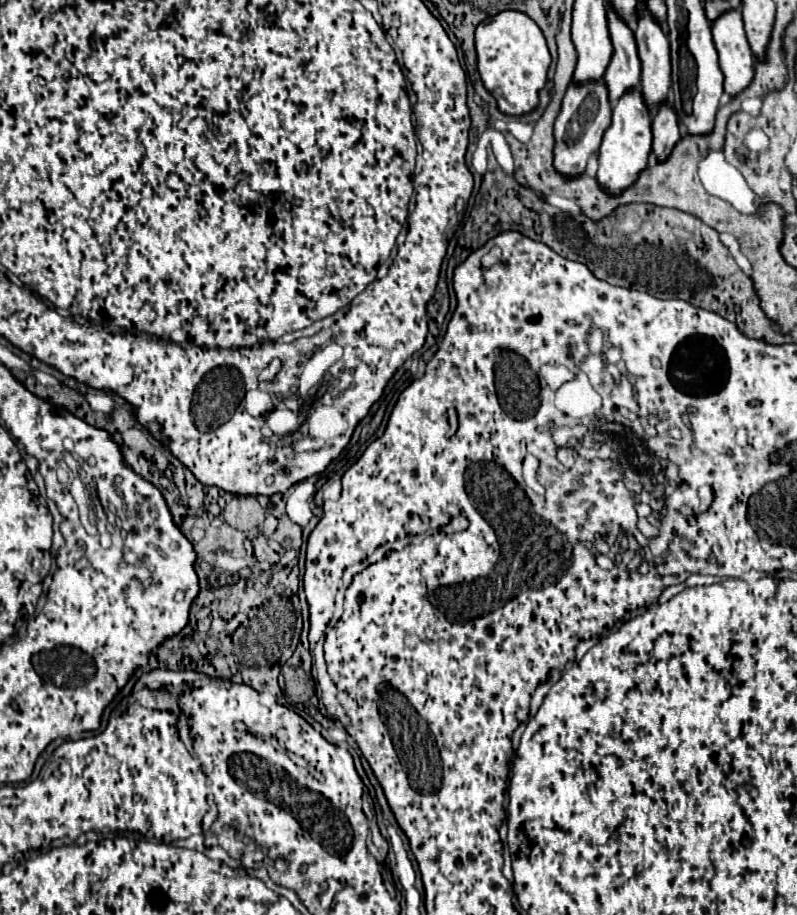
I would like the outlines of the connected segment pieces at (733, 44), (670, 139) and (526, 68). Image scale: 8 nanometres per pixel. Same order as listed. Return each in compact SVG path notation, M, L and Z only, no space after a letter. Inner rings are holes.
M725 12L711 24L711 30L719 54L719 68L725 76L725 92L733 98L751 84L755 74L755 58L745 38L741 12Z
M663 104L657 114L651 118L651 130L653 130L653 154L657 160L667 160L671 156L671 148L679 142L679 128L677 128L677 116L675 112Z
M501 12L475 30L479 76L483 86L497 100L497 108L507 116L525 116L539 104L539 90L547 82L551 54L539 26L521 12Z

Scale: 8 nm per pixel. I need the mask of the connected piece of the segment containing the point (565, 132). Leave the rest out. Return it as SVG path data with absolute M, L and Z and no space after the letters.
M587 82L587 84L571 84L565 98L561 112L555 120L555 150L553 150L553 164L555 172L559 172L565 180L573 180L585 174L587 160L599 148L603 132L611 124L611 102L607 96L607 88L603 82Z

